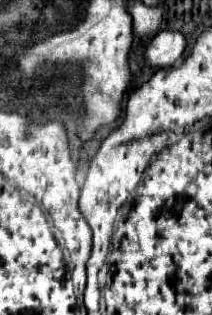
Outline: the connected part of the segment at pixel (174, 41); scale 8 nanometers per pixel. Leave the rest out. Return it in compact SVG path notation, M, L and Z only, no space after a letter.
M159 32L151 44L145 48L145 62L151 68L169 68L173 66L185 52L185 38L181 32Z

